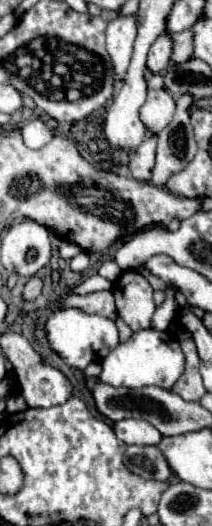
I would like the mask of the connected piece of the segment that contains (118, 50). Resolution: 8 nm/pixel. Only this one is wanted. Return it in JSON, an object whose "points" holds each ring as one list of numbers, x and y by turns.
{"points":[[118,17,108,23,106,49,112,57,116,81,122,81,132,57,132,45,136,39,136,17]]}

